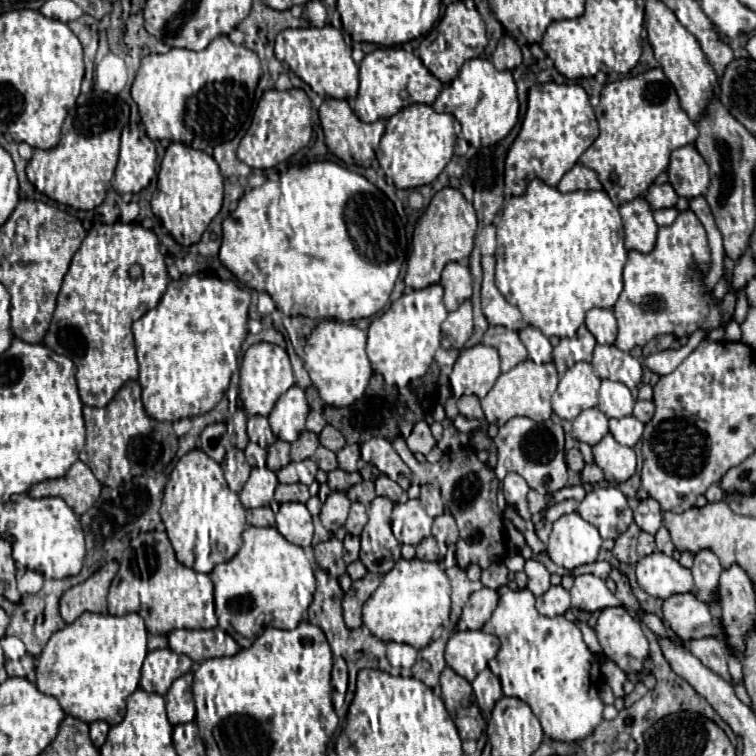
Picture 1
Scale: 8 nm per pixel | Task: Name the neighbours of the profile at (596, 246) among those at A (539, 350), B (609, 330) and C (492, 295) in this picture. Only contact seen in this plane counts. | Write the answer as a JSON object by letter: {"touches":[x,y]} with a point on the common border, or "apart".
{"A":{"touches":[539,329]},"B":{"touches":[595,307]},"C":{"touches":[503,294]}}

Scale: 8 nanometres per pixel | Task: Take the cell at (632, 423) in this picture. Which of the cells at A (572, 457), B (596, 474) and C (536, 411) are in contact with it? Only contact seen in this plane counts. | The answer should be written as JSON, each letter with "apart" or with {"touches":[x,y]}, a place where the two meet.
{"A":"apart","B":"apart","C":"apart"}

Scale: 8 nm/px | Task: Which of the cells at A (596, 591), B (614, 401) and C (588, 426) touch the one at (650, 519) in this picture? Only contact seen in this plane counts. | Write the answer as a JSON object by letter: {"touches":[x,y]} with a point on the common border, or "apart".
{"A":"apart","B":"apart","C":"apart"}

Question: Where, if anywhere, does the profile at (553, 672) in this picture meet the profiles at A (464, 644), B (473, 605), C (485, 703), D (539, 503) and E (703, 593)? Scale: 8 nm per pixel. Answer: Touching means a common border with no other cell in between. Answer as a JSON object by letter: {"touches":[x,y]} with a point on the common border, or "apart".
{"A":{"touches":[499,643]},"B":{"touches":[494,609]},"C":{"touches":[498,678]},"D":"apart","E":"apart"}

